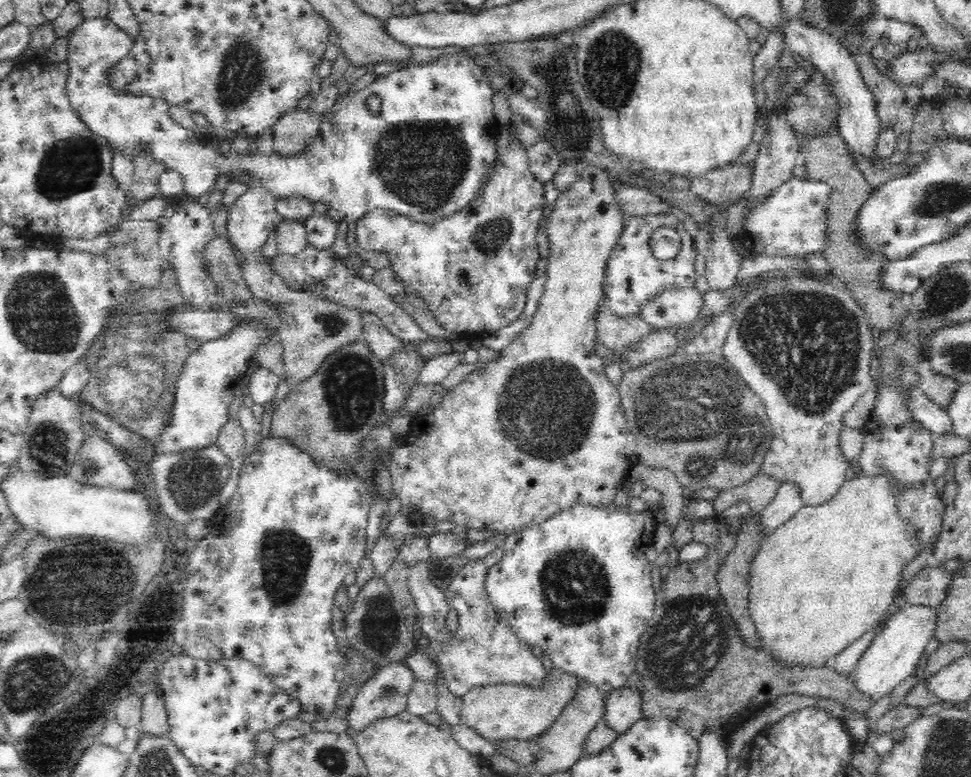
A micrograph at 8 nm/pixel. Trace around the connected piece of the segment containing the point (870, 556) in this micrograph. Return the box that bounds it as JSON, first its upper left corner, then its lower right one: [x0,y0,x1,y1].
[750,471,924,666]

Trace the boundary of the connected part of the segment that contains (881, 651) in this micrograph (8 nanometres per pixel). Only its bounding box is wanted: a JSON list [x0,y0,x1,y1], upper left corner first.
[854,603,938,699]

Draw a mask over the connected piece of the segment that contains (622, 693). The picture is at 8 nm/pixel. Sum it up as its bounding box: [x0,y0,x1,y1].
[602,688,642,734]

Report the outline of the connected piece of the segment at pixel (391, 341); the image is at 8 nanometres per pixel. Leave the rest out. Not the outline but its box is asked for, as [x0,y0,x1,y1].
[359,309,401,360]

